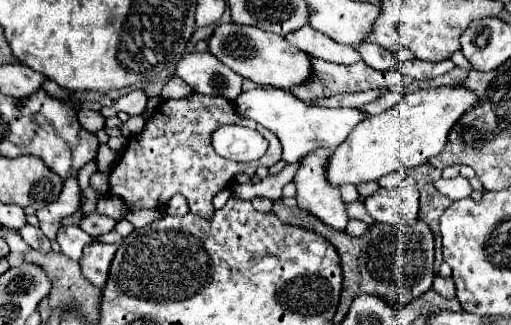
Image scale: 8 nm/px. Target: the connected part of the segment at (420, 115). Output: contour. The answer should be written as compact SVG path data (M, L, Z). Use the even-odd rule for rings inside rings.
M443 85L431 89L419 89L401 97L397 105L377 117L363 119L351 135L333 151L327 165L327 179L341 187L343 183L377 181L381 175L413 169L439 155L447 145L451 127L473 107L479 105L477 95L465 85Z

